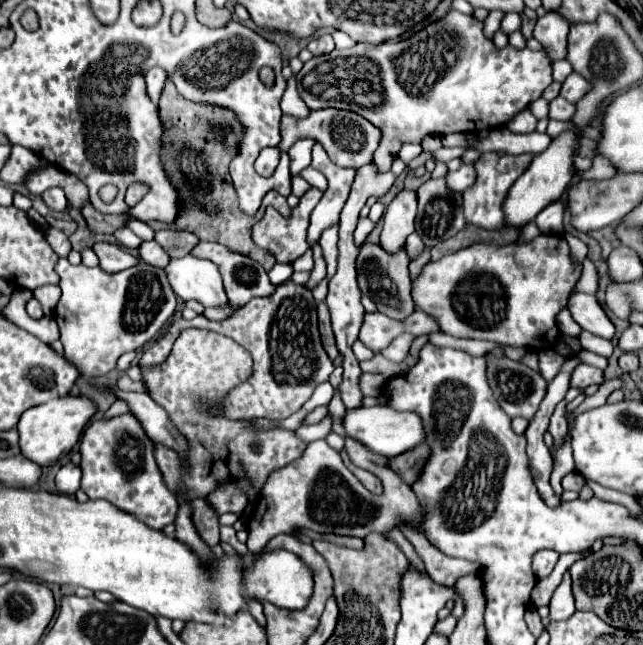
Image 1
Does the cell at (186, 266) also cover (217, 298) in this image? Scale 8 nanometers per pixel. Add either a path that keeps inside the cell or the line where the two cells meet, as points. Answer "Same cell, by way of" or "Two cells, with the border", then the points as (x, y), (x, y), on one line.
Same cell, by way of (197, 286)

